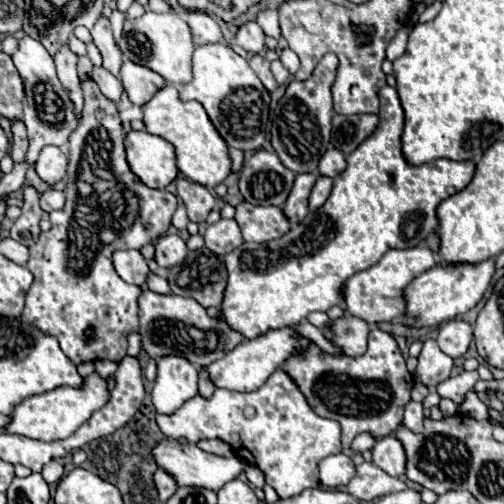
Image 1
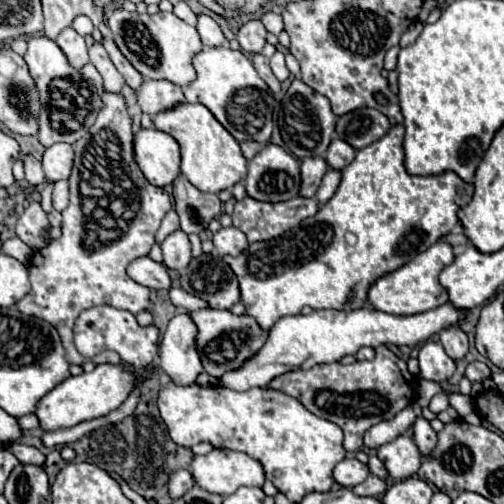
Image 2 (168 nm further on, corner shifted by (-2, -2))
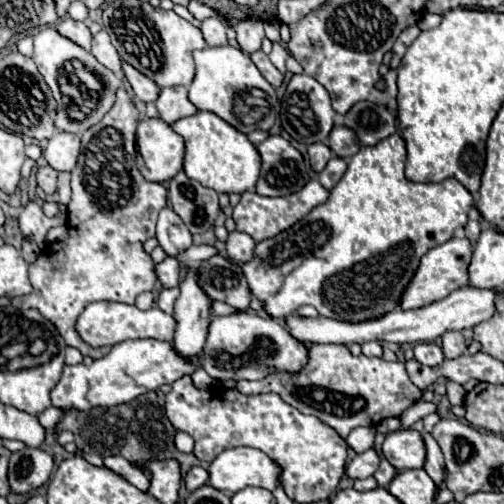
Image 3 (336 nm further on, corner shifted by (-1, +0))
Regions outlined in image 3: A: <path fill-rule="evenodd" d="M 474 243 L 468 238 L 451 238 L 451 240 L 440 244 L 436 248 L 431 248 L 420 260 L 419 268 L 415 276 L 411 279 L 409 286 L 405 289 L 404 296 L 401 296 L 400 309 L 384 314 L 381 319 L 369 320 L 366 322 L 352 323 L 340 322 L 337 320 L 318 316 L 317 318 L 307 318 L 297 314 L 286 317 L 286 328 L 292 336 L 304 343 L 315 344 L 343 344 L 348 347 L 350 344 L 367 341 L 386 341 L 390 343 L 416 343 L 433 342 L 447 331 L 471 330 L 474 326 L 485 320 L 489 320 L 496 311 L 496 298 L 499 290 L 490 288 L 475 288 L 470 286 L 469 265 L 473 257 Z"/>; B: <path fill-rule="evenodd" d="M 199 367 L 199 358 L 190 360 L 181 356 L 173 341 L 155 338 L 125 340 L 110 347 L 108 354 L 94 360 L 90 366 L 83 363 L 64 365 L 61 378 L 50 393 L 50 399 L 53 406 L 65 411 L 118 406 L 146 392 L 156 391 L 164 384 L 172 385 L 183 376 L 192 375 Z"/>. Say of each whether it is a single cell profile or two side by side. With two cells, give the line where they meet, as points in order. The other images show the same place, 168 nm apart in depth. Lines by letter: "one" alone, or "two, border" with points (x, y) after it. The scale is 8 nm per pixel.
A: two, border (469, 285), (453, 289), (441, 299), (421, 307), (400, 309)
B: one

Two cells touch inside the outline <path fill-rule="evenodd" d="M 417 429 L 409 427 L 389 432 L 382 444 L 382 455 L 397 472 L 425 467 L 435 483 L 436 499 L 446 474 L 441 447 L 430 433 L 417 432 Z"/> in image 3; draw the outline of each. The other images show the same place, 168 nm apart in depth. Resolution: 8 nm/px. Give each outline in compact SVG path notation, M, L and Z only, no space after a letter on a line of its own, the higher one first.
M417 427L389 432L383 442L382 455L397 472L422 468L426 465L426 446Z
M422 432L423 441L426 446L426 465L425 469L429 477L435 483L434 499L437 498L440 487L444 483L444 475L446 474L445 463L441 452L441 447L430 433Z

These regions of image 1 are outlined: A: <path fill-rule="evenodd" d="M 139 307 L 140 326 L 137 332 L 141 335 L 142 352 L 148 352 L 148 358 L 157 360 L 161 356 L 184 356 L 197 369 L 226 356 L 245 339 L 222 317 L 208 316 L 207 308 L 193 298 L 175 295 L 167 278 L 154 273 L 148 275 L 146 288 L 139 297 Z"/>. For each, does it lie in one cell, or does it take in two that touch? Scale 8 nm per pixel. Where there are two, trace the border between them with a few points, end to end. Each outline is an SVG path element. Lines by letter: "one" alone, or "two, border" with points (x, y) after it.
A: two, border (146, 288), (157, 293), (172, 293)

